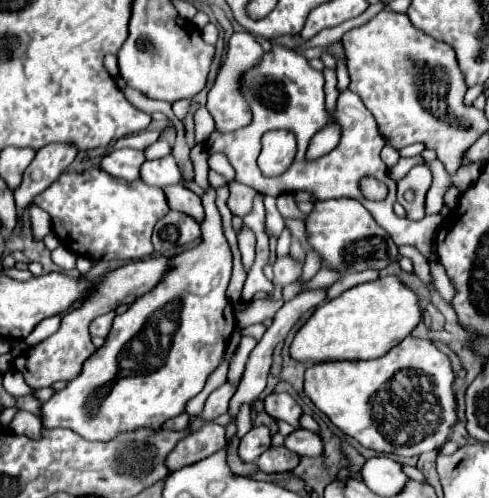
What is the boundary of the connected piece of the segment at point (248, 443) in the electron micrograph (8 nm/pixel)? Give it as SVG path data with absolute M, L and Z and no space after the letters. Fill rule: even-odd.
M253 425L251 431L241 439L239 445L239 457L247 463L255 461L263 451L267 451L267 447L271 445L271 435L269 429L265 425Z

